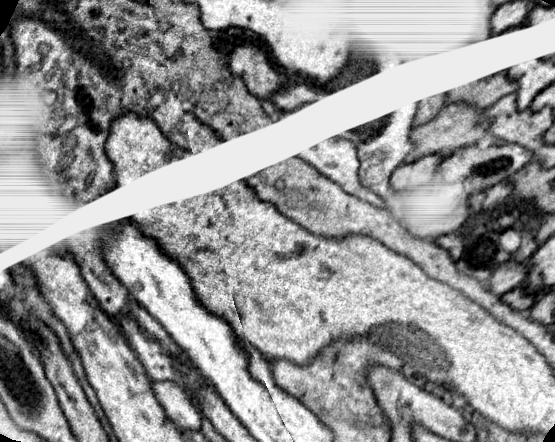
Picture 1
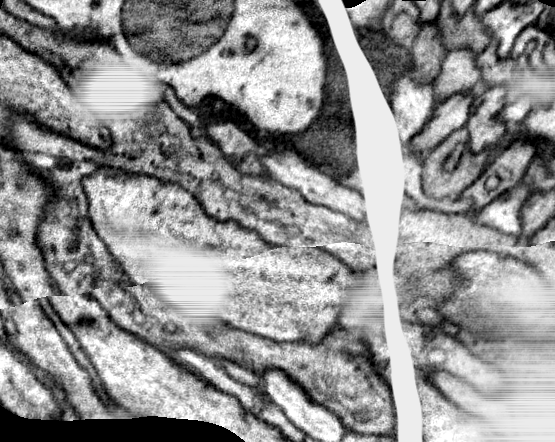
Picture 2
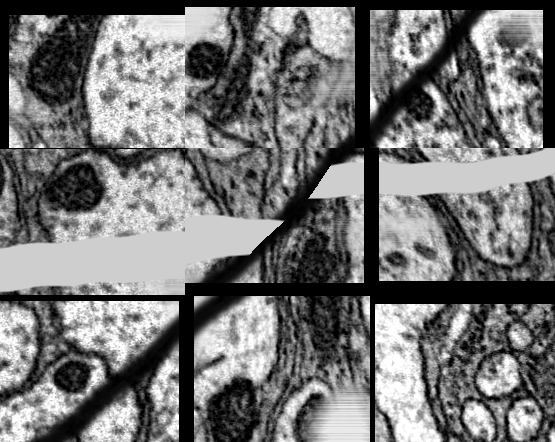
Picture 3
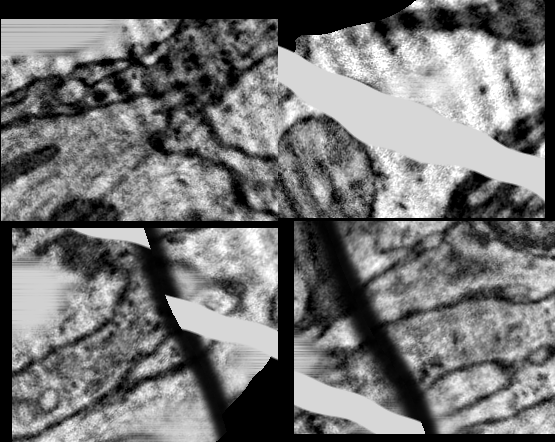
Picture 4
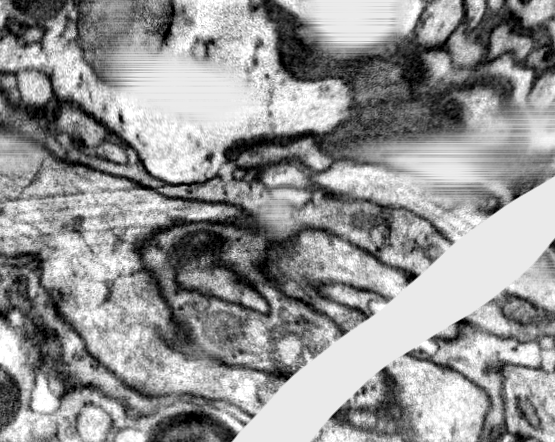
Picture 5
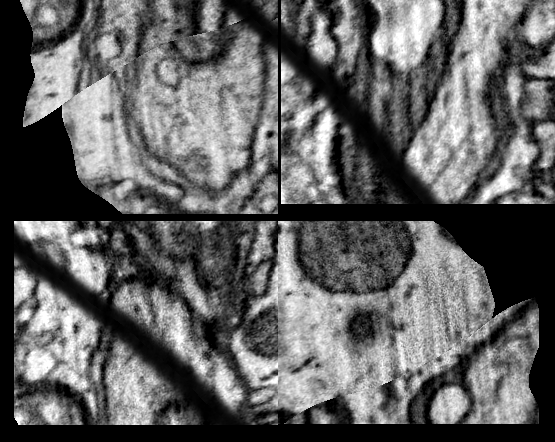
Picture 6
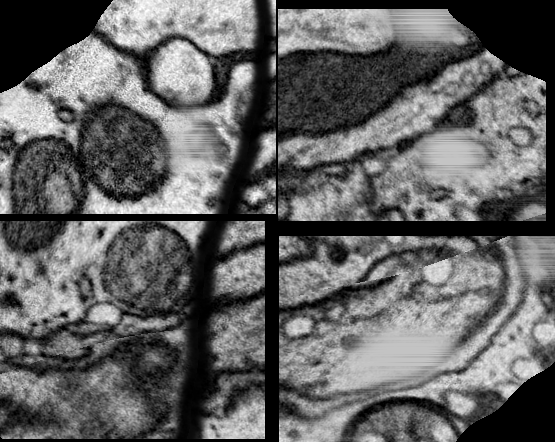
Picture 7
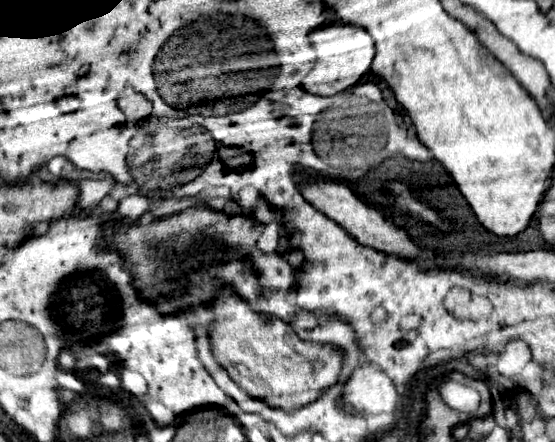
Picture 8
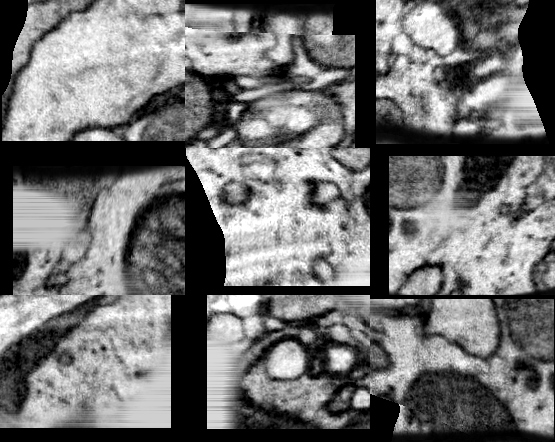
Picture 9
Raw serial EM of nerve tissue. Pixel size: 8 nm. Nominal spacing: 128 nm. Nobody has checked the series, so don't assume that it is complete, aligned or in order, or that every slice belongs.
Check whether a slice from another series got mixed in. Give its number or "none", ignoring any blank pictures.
3

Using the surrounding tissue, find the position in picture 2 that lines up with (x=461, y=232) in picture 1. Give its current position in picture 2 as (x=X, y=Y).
(x=464, y=197)

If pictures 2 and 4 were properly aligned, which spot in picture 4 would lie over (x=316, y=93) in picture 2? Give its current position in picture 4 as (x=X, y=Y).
(x=512, y=54)

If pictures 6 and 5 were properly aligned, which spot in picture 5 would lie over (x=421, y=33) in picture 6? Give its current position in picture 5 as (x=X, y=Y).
(x=350, y=104)

